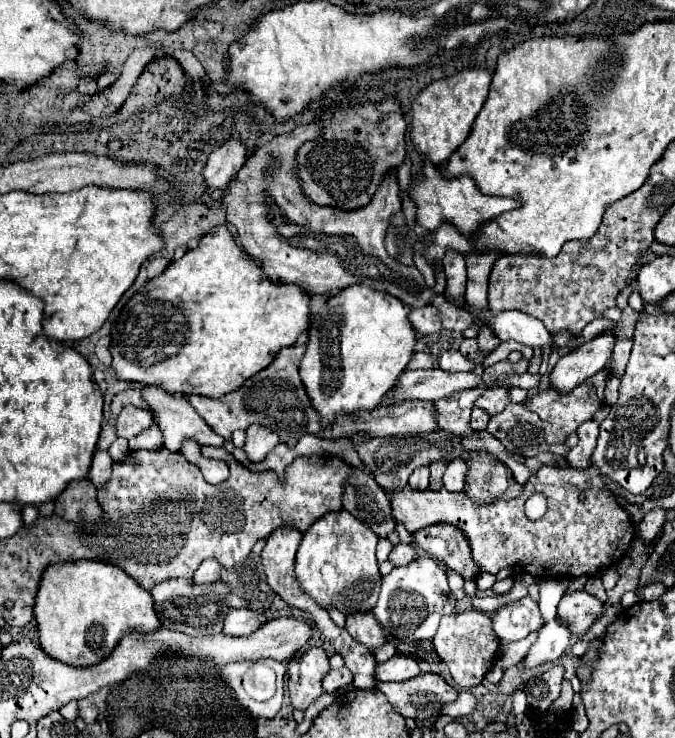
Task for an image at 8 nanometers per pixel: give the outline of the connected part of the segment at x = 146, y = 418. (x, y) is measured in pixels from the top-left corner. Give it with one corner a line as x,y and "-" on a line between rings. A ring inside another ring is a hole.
126,405
116,419
116,435
124,439
132,439
150,425
154,425
154,417
148,409

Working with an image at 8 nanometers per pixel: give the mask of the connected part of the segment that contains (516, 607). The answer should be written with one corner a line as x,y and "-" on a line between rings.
522,597
520,601
512,601
500,607
492,615
492,629
500,637
502,643
524,639
534,633
542,625
542,617
536,611
538,603
530,597

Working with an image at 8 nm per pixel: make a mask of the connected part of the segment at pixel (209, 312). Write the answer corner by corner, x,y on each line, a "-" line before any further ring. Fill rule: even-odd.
214,227
208,235
204,235
198,243
198,247
188,249
184,257
170,263
170,267
156,279
148,281
142,291
138,291
122,309
118,321
116,321
116,335
114,335
114,371
122,381
136,381
142,385
158,383
170,393
184,393
184,395
202,395
202,397
224,397
236,389
240,389
252,375
266,369
278,355
280,349
292,347
302,331
310,325
310,293
302,289
300,285
288,285
288,283
274,283
270,277
262,271
260,263
256,263
244,249
234,241
230,231
222,227
-
182,315
186,319
186,337
182,339

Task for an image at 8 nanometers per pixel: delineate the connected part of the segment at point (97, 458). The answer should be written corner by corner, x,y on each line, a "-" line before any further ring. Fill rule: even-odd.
96,451
94,453
94,459
92,459
92,467
90,467
90,481
96,485
96,487
102,487
108,477
112,473
112,457
108,455
108,451

